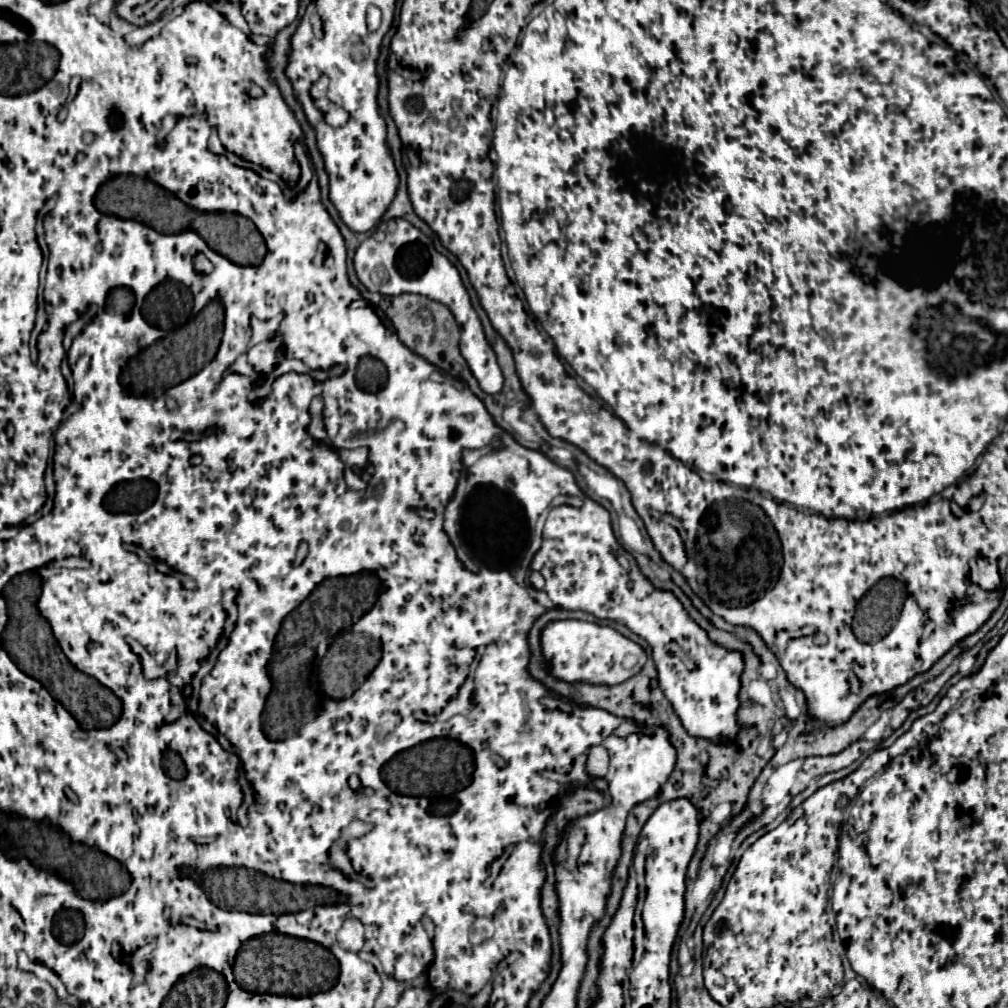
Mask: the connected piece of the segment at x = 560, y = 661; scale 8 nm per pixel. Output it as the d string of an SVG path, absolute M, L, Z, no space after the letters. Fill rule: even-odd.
M574 619L550 623L542 633L542 651L552 673L570 683L586 681L594 685L616 685L636 675L646 663L646 651L632 639L624 637L612 627Z

